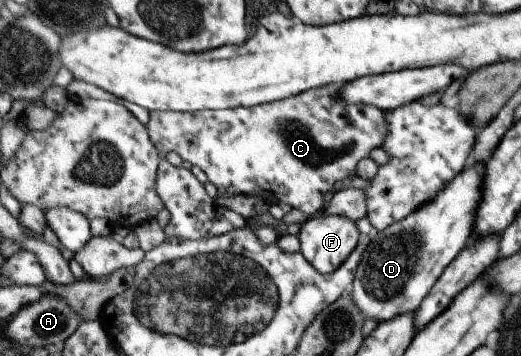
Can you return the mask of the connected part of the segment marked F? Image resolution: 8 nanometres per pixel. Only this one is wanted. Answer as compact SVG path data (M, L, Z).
M318 214L302 223L298 234L301 240L301 253L320 273L328 274L334 272L357 250L360 232L357 221L352 220L350 217Z

